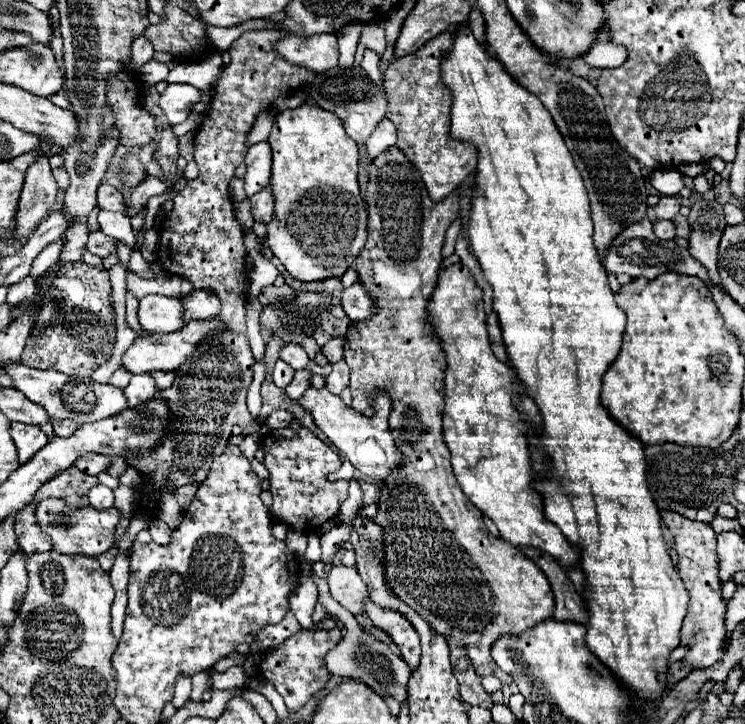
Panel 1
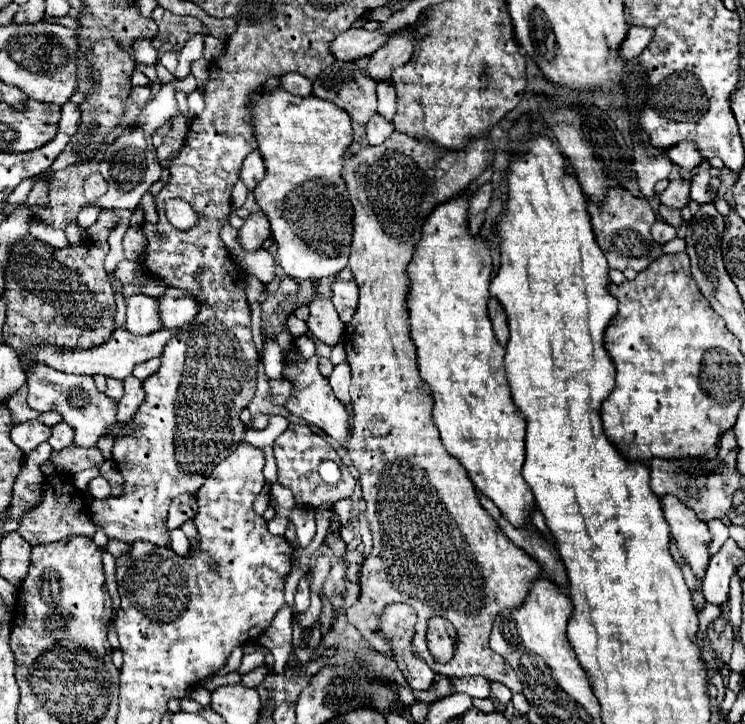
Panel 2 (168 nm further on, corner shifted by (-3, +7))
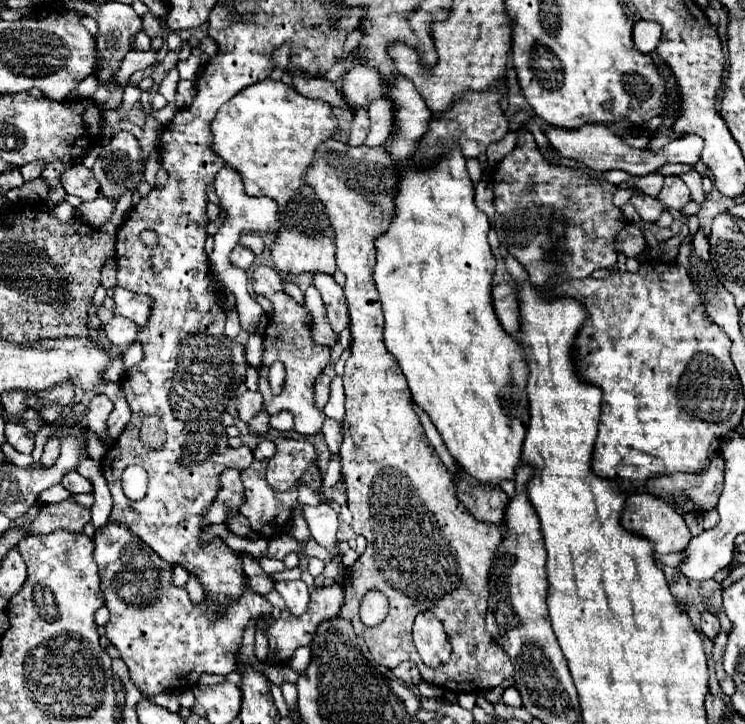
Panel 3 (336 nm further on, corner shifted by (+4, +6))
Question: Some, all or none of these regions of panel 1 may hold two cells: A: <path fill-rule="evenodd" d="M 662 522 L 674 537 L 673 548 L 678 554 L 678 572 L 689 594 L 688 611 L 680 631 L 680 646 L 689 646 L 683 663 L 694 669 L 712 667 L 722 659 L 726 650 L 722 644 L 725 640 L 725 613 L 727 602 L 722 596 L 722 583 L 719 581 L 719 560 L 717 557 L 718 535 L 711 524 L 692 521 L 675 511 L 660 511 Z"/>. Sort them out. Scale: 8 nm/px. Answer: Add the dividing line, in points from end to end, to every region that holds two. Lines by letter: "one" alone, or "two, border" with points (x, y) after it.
A: one

